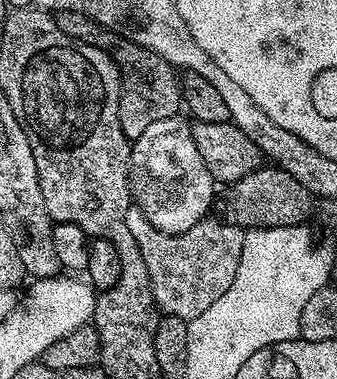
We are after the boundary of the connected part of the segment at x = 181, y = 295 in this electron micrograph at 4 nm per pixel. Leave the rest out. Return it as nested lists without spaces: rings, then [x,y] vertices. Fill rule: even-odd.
[[[134,204],[131,205],[125,216],[125,224],[129,224],[129,232],[133,232],[133,240],[137,240],[137,248],[141,248],[145,268],[149,268],[152,295],[158,309],[163,314],[172,314],[178,318],[190,320],[201,316],[201,312],[205,312],[205,308],[217,304],[217,300],[221,300],[221,296],[225,296],[225,292],[229,292],[229,288],[237,276],[237,268],[241,264],[244,231],[240,227],[230,226],[223,221],[222,217],[208,216],[197,224],[193,224],[193,228],[189,228],[189,232],[166,234],[153,228],[153,224],[147,219],[145,212],[141,212],[139,207]]]

